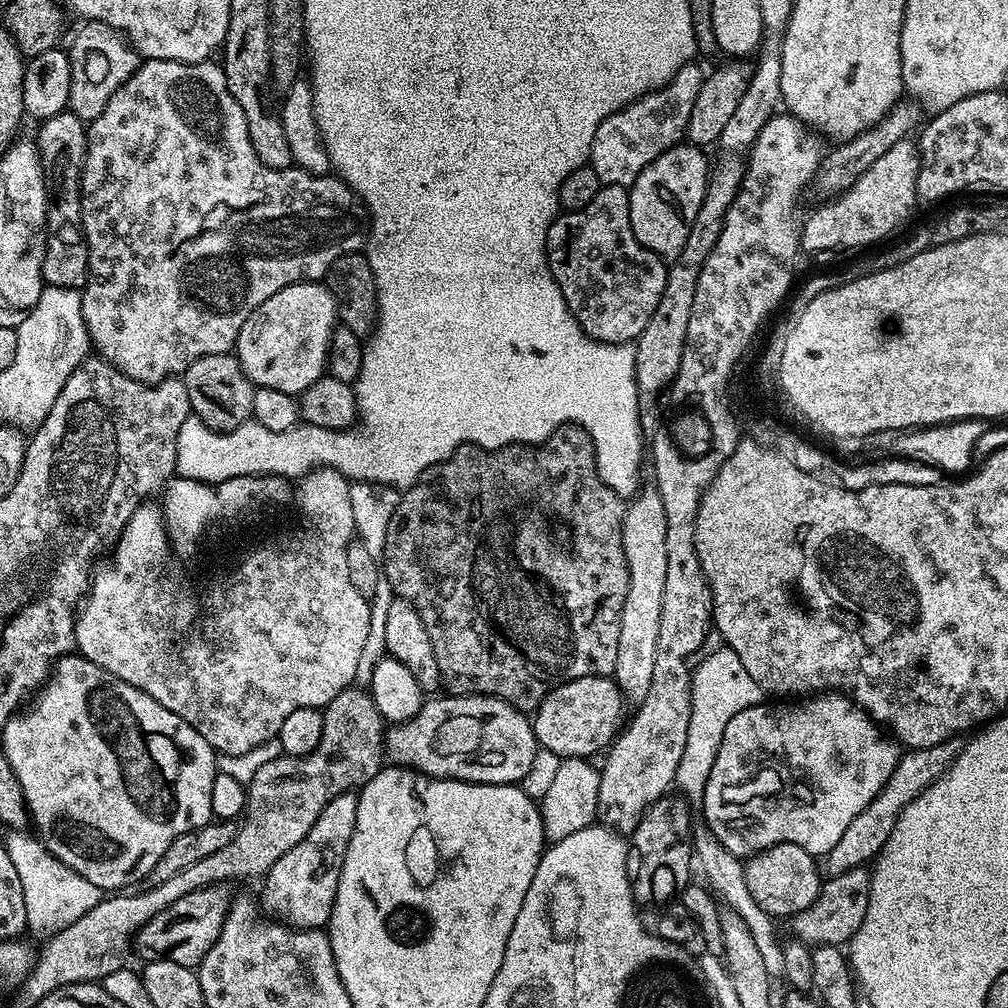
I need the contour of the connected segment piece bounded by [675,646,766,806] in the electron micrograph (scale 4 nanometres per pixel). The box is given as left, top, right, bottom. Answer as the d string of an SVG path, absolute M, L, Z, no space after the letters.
M720 646L692 672L692 709L690 710L690 728L686 730L686 746L682 749L682 758L678 761L675 787L679 789L689 805L700 806L704 802L706 778L714 766L722 734L734 714L742 714L750 706L761 703L766 693L763 688L746 674L746 666L738 662L738 654L727 646Z

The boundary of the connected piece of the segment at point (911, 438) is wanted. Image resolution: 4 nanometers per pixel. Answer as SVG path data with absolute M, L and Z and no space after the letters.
M969 418L953 420L947 424L933 424L911 430L886 430L877 432L875 437L862 443L860 456L867 461L878 461L885 458L904 458L931 464L946 474L951 472L965 473L970 462L974 460L975 443L981 438L986 424L983 419Z

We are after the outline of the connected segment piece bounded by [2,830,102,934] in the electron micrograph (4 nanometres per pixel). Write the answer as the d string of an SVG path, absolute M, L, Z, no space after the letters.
M12 830L2 840L2 846L10 854L10 862L14 862L14 870L18 870L18 879L22 881L22 898L26 901L26 922L31 931L51 934L82 918L102 899L102 890L94 886L94 882L86 882L82 874L70 870L58 858L52 855L35 835L24 830Z

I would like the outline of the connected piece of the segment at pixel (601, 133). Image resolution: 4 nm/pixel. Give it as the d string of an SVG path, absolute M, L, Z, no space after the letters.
M696 62L683 64L661 88L639 96L603 120L594 134L590 157L590 166L598 174L601 185L630 186L654 158L685 139L690 110L694 110L694 98L702 90L705 75L705 69L700 69Z

